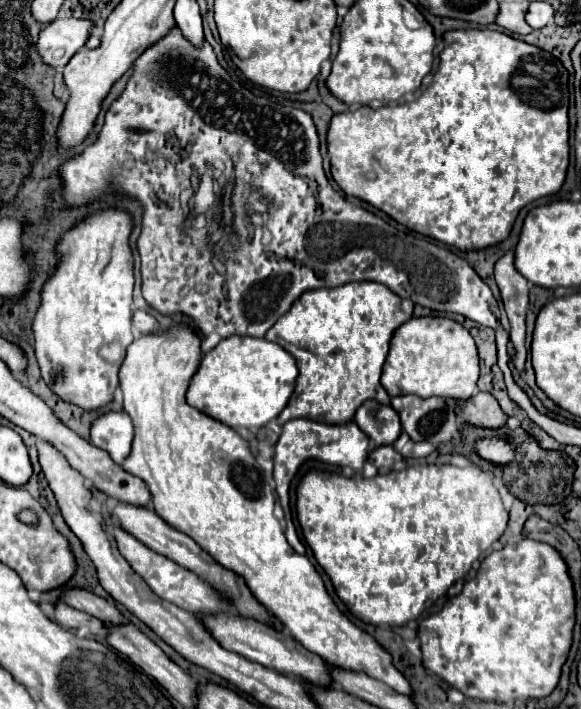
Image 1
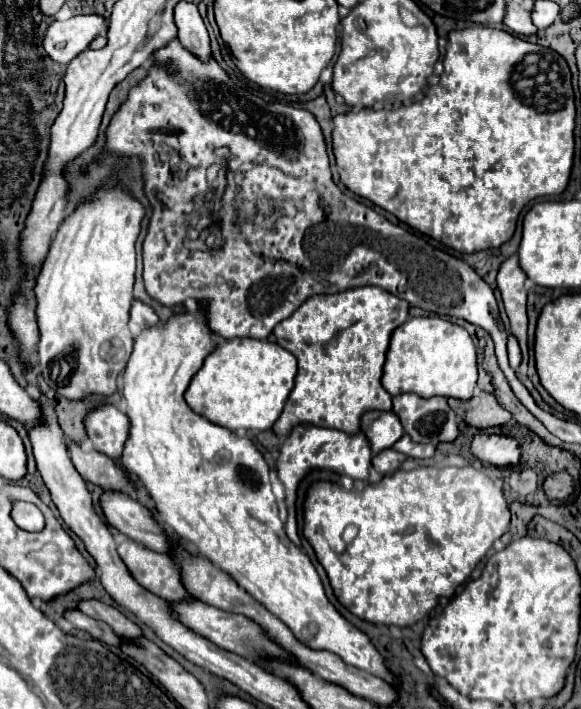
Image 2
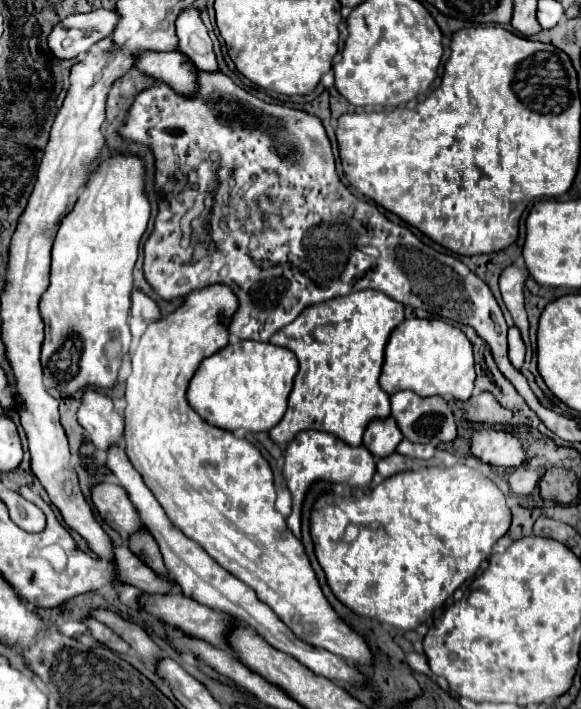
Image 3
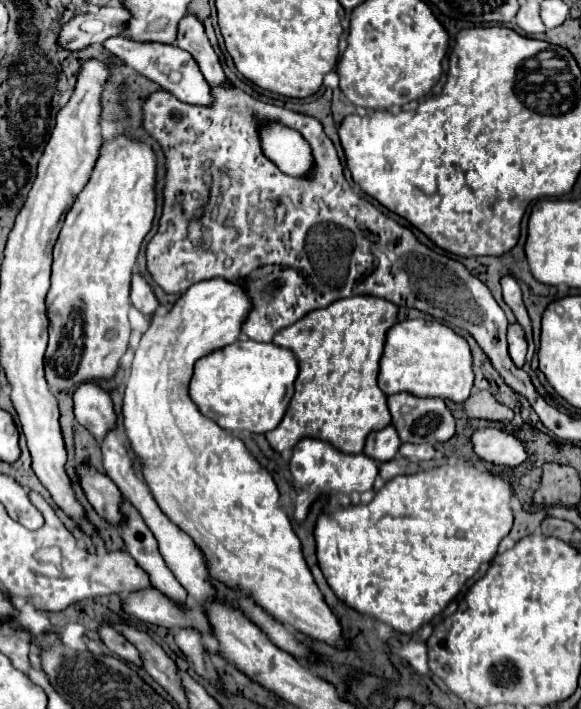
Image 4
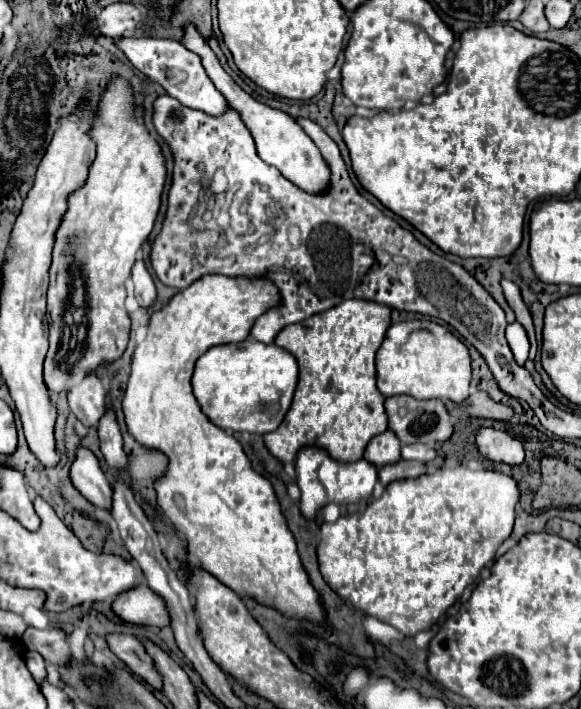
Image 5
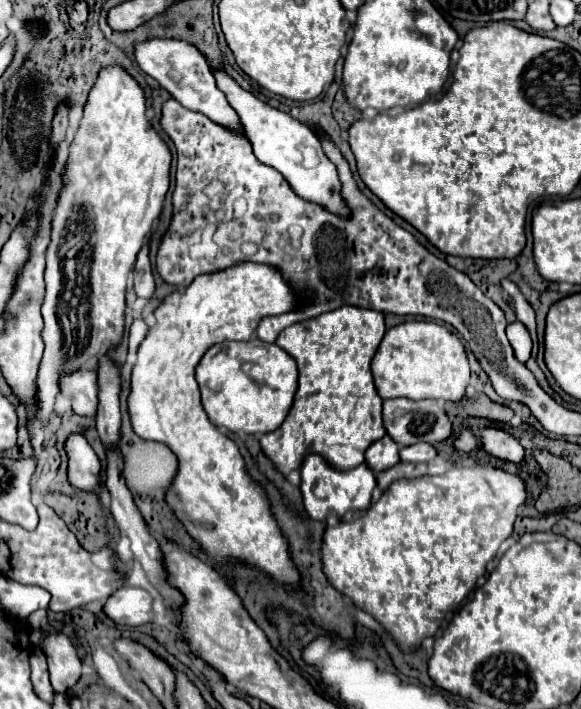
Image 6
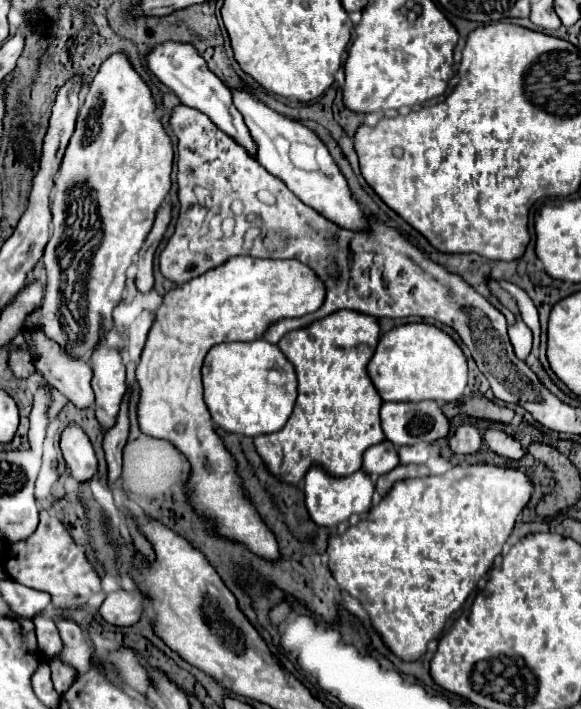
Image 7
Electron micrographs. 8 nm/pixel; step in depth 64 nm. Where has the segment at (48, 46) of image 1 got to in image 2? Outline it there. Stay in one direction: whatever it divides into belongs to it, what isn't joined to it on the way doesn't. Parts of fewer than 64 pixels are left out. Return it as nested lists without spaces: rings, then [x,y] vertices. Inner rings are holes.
[[[74,16],[68,20],[54,20],[44,36],[44,50],[58,64],[68,64],[76,58],[88,44],[106,30],[106,20],[102,16]]]

